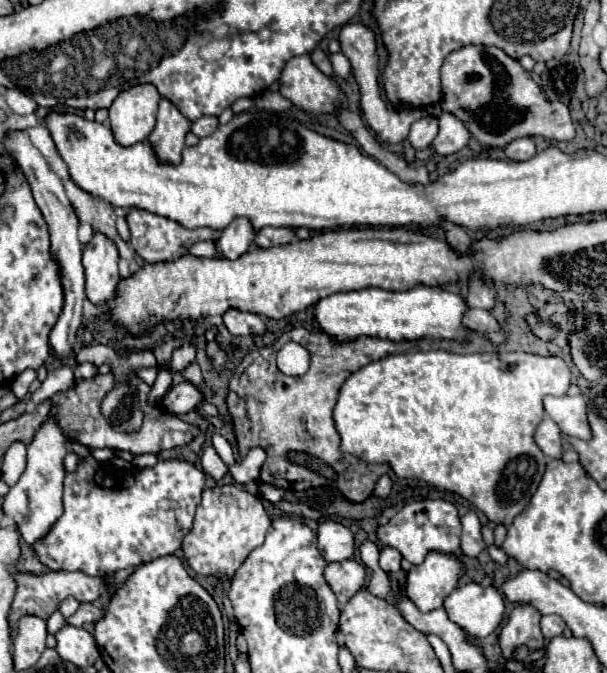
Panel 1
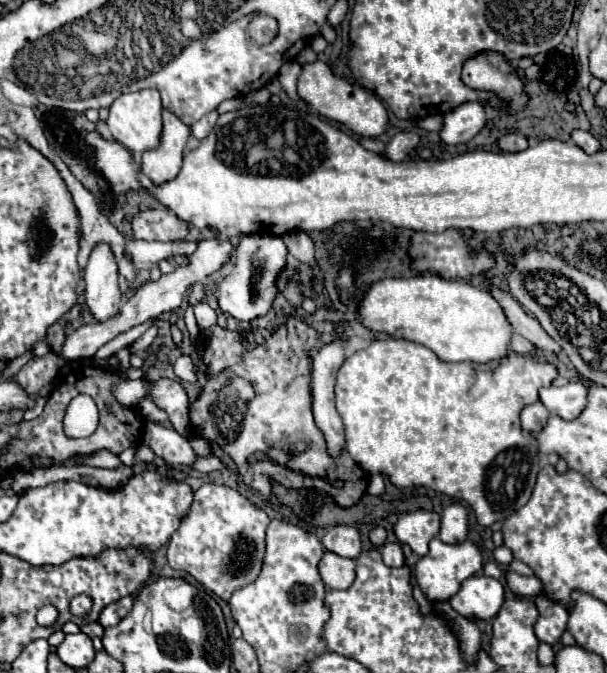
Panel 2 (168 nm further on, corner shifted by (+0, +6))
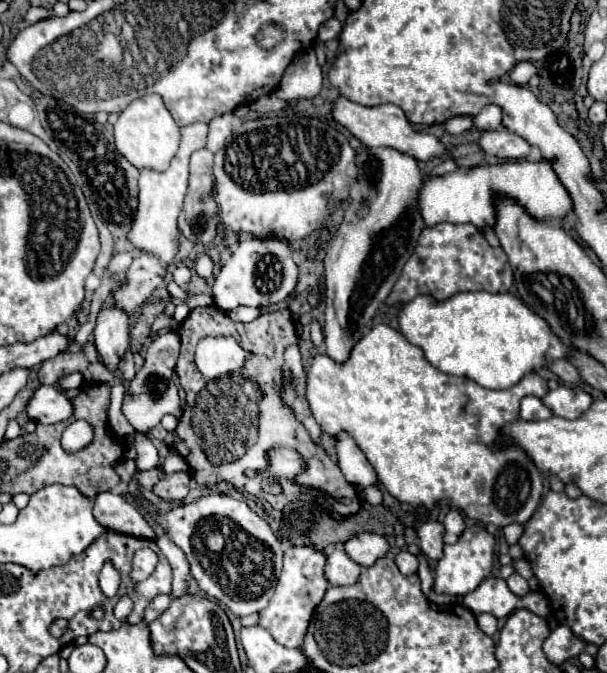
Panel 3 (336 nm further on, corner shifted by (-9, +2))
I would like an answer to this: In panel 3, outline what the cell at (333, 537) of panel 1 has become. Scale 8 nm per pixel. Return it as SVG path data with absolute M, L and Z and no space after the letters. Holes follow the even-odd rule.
M361 532L353 538L349 538L345 544L343 544L347 556L361 564L361 566L371 566L377 558L385 556L387 550L389 550L389 544L383 536L379 534L371 534L371 532Z

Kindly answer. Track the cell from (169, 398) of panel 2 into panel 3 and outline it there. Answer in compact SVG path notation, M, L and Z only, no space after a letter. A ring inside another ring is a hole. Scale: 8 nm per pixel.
M161 332L153 338L143 368L135 374L135 378L129 384L131 394L125 396L123 400L123 414L127 416L129 424L137 432L149 432L153 426L161 422L165 414L171 414L175 418L181 418L181 398L179 398L179 388L171 378L165 378L165 362L177 362L179 356L179 336L175 332Z

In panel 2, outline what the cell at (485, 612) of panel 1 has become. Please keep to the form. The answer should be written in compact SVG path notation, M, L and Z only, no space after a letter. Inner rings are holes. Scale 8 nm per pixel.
M472 576L448 602L462 616L490 620L498 614L502 600L504 586L500 584L500 580L488 576Z

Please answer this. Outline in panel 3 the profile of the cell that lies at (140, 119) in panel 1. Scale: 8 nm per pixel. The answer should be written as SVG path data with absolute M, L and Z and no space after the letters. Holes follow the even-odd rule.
M147 94L131 102L115 122L115 146L137 168L165 170L179 148L179 126L157 94Z

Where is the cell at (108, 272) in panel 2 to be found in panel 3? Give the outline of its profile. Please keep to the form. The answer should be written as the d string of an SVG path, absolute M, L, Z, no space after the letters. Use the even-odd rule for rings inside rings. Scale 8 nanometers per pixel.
M105 304L101 308L93 336L103 364L113 372L117 370L119 358L123 358L129 348L129 330L131 320L123 308L113 304Z

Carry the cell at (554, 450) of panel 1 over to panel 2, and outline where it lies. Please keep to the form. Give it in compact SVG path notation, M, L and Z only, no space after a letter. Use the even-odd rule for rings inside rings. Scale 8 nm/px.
M534 402L530 406L524 406L522 412L520 412L520 422L522 422L522 428L526 432L534 432L534 430L542 430L542 426L546 424L550 412L544 408L542 402Z

